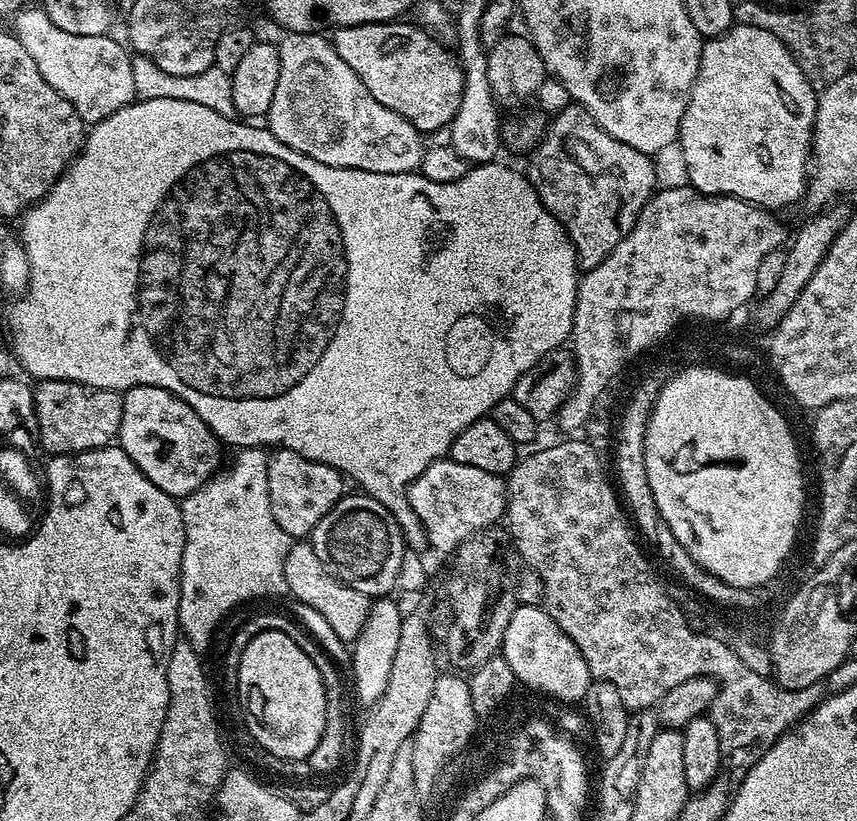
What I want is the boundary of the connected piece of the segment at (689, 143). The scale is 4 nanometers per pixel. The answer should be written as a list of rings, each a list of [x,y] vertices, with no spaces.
[[[736,24],[723,32],[720,36],[713,36],[704,40],[702,58],[698,66],[696,81],[692,87],[692,93],[688,99],[686,110],[682,114],[680,134],[678,137],[678,149],[684,155],[684,164],[688,167],[687,183],[697,192],[707,196],[733,196],[739,200],[745,200],[751,204],[759,204],[761,208],[780,210],[776,208],[788,208],[805,199],[808,178],[810,175],[810,157],[812,155],[812,127],[816,121],[817,89],[812,87],[810,81],[806,81],[804,74],[799,69],[798,62],[791,56],[790,50],[774,38],[769,30],[758,30],[758,26],[746,26]]]

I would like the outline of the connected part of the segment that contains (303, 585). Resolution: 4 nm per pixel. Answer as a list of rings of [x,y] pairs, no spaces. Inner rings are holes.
[[[296,542],[286,554],[284,573],[288,583],[288,592],[300,604],[305,604],[312,612],[324,619],[324,624],[340,640],[354,642],[368,617],[370,598],[362,590],[346,586],[339,578],[328,571],[328,567],[314,554],[311,543]]]

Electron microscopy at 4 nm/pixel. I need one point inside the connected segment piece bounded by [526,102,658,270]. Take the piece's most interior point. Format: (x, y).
(611, 182)

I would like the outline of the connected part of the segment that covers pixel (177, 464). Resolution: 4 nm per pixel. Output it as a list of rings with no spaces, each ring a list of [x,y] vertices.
[[[154,386],[129,388],[122,396],[122,422],[118,433],[119,447],[166,494],[183,498],[216,475],[222,467],[222,441],[198,418],[182,398]]]

